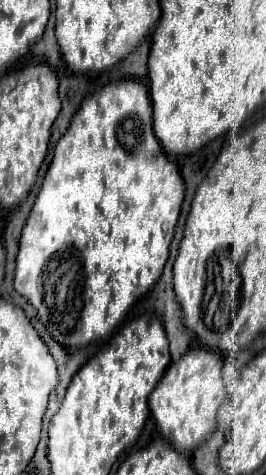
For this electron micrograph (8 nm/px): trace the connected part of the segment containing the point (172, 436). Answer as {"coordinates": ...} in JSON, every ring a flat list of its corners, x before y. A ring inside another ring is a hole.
{"coordinates":[[201,346,191,348,165,370,149,396,149,408,161,434,185,456,191,456,191,450,195,450,217,426,217,412,225,398,221,368,223,360,215,350]]}

